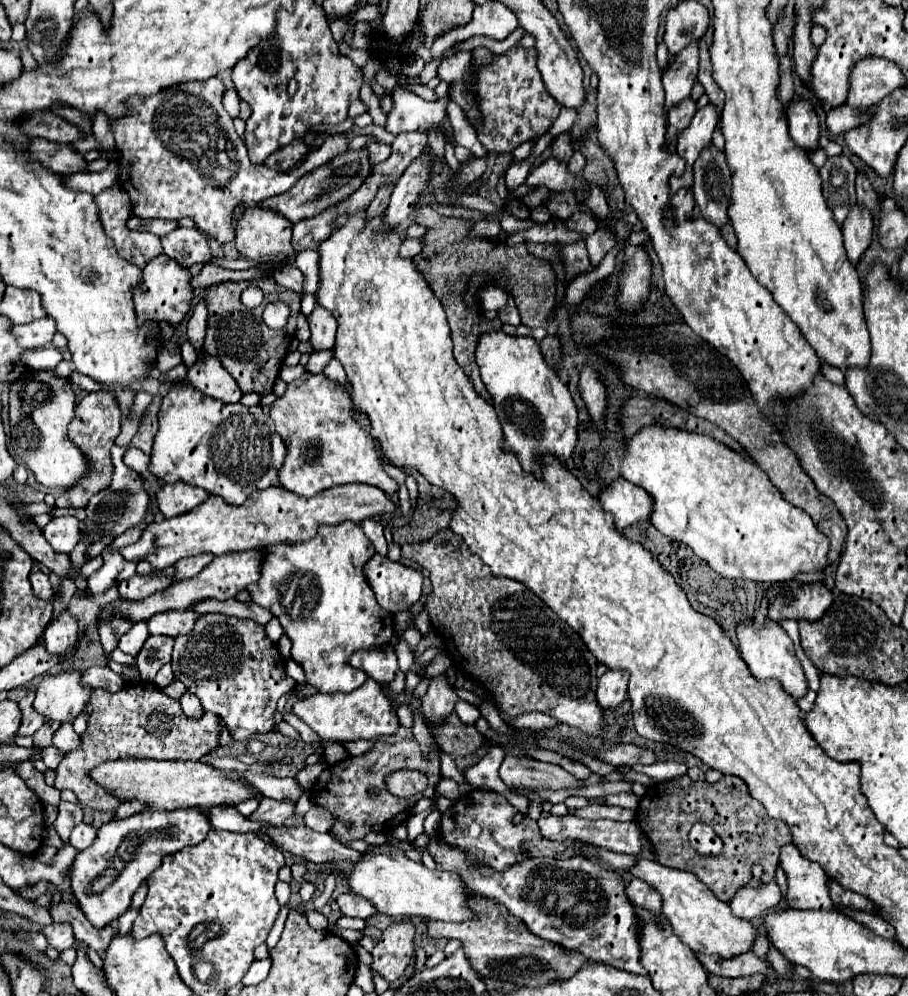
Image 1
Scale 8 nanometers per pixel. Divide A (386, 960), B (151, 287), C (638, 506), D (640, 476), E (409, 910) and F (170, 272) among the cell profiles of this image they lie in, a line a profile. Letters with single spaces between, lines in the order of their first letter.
A
B F
C
D
E

